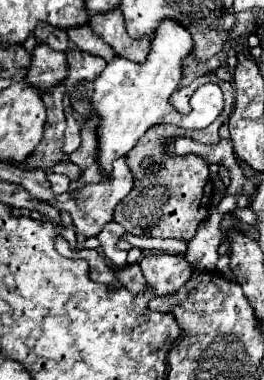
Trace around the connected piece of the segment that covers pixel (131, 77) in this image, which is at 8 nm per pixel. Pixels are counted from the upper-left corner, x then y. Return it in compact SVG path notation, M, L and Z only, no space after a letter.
M161 20L155 36L151 40L151 50L145 62L131 62L125 56L115 56L105 70L95 80L95 92L91 98L91 112L101 116L99 122L99 164L103 174L111 172L111 162L125 156L139 140L139 136L157 122L167 122L175 126L183 126L189 130L201 130L209 126L219 112L223 110L223 94L217 84L201 86L191 96L191 114L179 114L169 98L177 90L183 80L183 60L193 52L193 38L189 30L185 30L175 20Z

